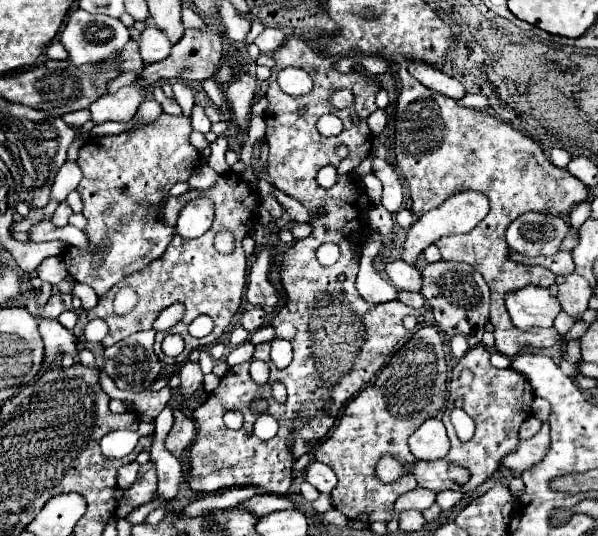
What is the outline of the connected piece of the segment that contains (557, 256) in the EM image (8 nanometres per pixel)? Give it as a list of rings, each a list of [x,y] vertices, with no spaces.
[[[508,251],[508,257],[510,257],[514,263],[546,267],[546,269],[550,269],[554,275],[570,275],[570,273],[574,273],[572,255],[570,255],[568,251],[560,251],[560,253],[554,253],[554,255],[550,255],[550,257],[536,257],[536,259],[530,259],[530,257],[524,257],[524,255],[518,255],[518,253]]]

